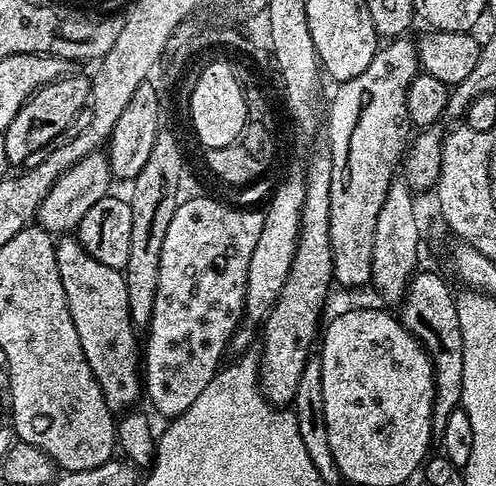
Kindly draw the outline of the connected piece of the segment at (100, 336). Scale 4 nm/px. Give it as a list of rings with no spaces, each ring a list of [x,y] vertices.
[[[63,236],[56,241],[55,259],[57,272],[61,272],[61,288],[65,288],[65,300],[69,304],[69,316],[73,316],[73,328],[77,328],[81,340],[81,352],[89,360],[89,368],[109,409],[126,411],[141,398],[141,342],[135,339],[137,327],[131,323],[124,271],[93,260],[75,236]]]

